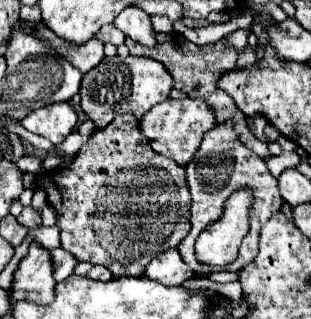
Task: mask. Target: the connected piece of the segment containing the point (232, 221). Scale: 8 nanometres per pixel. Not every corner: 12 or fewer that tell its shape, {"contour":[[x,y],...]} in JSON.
{"contour":[[235,191],[195,243],[201,263],[225,266],[249,232],[253,191]]}

